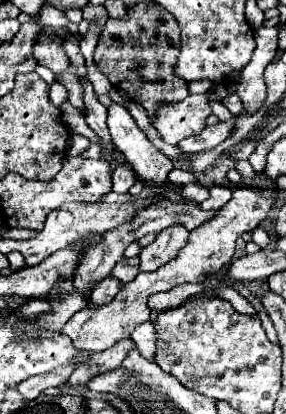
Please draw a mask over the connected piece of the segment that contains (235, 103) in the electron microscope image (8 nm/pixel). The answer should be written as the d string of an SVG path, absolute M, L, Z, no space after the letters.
M235 93L225 97L222 100L222 103L233 114L233 116L238 116L243 110L241 99Z

